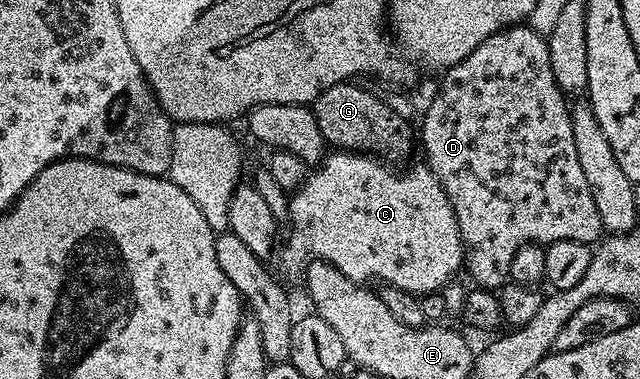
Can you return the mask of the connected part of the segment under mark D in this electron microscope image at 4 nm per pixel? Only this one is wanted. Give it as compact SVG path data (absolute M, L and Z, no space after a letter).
M521 23L518 25L509 25L507 29L504 29L500 33L490 35L490 39L486 39L477 49L470 51L470 55L466 55L466 59L462 59L457 65L452 66L443 74L444 82L440 85L440 90L436 93L436 98L428 105L428 110L424 113L424 130L419 130L418 137L424 140L424 153L426 158L426 164L428 168L434 171L434 175L442 183L442 187L446 191L446 195L450 199L450 203L454 207L454 215L458 219L458 231L462 235L462 243L466 250L466 273L473 277L475 284L481 289L490 289L493 291L499 290L501 286L509 280L508 272L510 271L510 262L514 259L516 252L522 248L523 245L542 245L549 246L556 241L562 239L574 239L575 241L586 241L589 243L595 242L595 237L602 233L602 226L600 223L600 216L598 215L598 207L594 207L594 195L590 195L590 187L586 187L586 175L582 175L582 167L578 163L578 150L574 147L574 131L572 130L572 115L570 112L569 102L566 100L566 94L564 94L558 87L558 83L554 79L554 70L550 68L550 51L548 50L547 40L541 34L535 33L531 27L531 24Z

